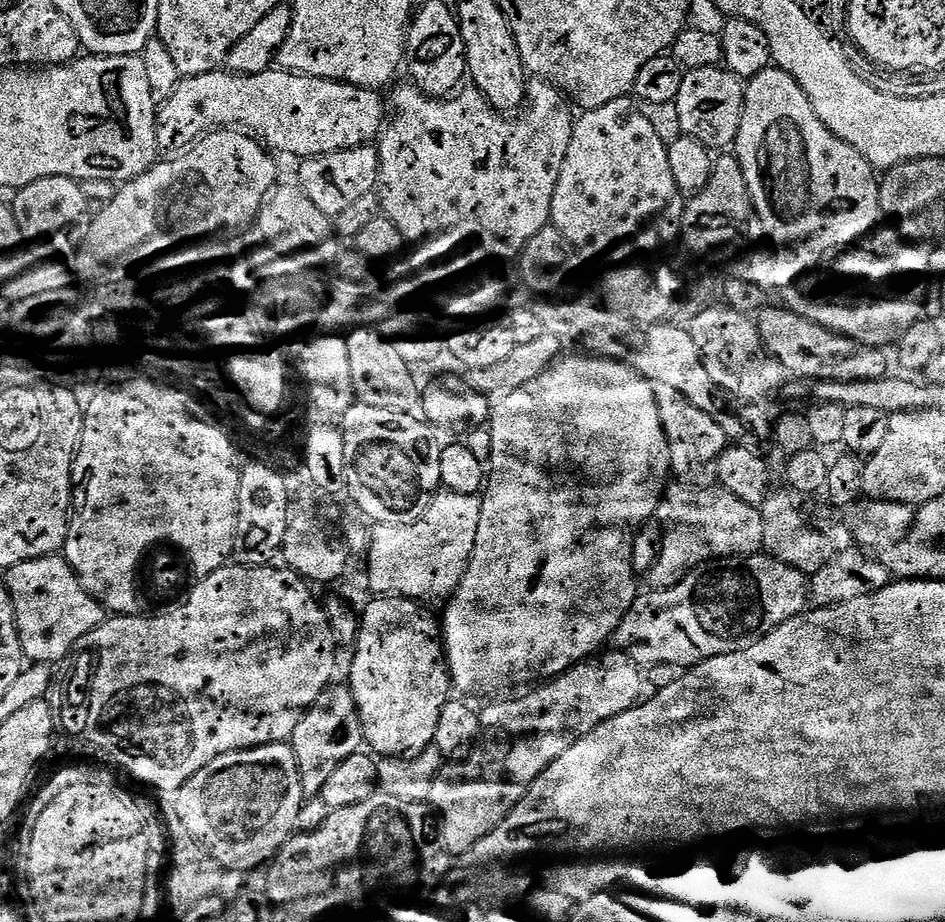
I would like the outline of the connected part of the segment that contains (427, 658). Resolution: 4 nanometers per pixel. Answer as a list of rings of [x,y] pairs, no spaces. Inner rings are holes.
[[[400,596],[373,599],[373,604],[362,612],[358,639],[354,645],[356,657],[352,660],[350,687],[360,717],[364,723],[364,739],[367,747],[377,757],[403,761],[405,758],[420,758],[420,755],[436,742],[438,722],[442,710],[453,695],[454,681],[448,667],[448,657],[442,639],[442,624],[427,612],[423,603],[406,600]]]

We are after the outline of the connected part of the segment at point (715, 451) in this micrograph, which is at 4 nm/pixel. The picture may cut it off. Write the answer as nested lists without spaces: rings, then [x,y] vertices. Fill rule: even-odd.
[[[660,388],[658,399],[675,479],[680,479],[684,483],[681,485],[688,490],[710,490],[710,482],[718,482],[720,478],[718,462],[730,446],[728,435],[722,426],[718,426],[718,422],[714,422],[714,418],[710,418],[710,414],[702,414],[698,406],[671,388]]]

